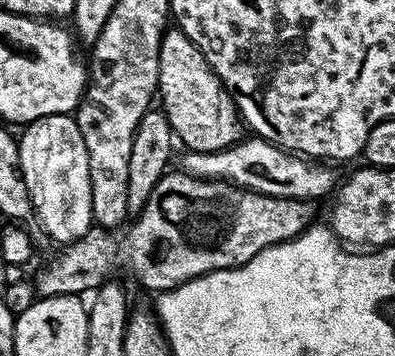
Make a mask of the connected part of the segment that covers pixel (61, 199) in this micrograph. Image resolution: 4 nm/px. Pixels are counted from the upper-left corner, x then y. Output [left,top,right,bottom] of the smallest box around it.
[18,114,93,245]

